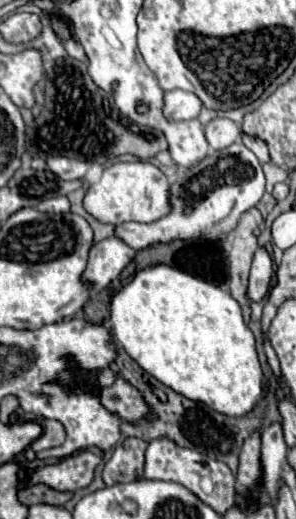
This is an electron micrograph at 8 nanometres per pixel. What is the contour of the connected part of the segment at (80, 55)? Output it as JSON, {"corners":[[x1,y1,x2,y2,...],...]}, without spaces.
{"corners":[[67,40,63,46,65,46,65,50,69,52,69,56,71,56,71,58,81,60,81,62,87,62,87,56,85,56,85,50,81,48,81,44,77,44,75,40]]}

